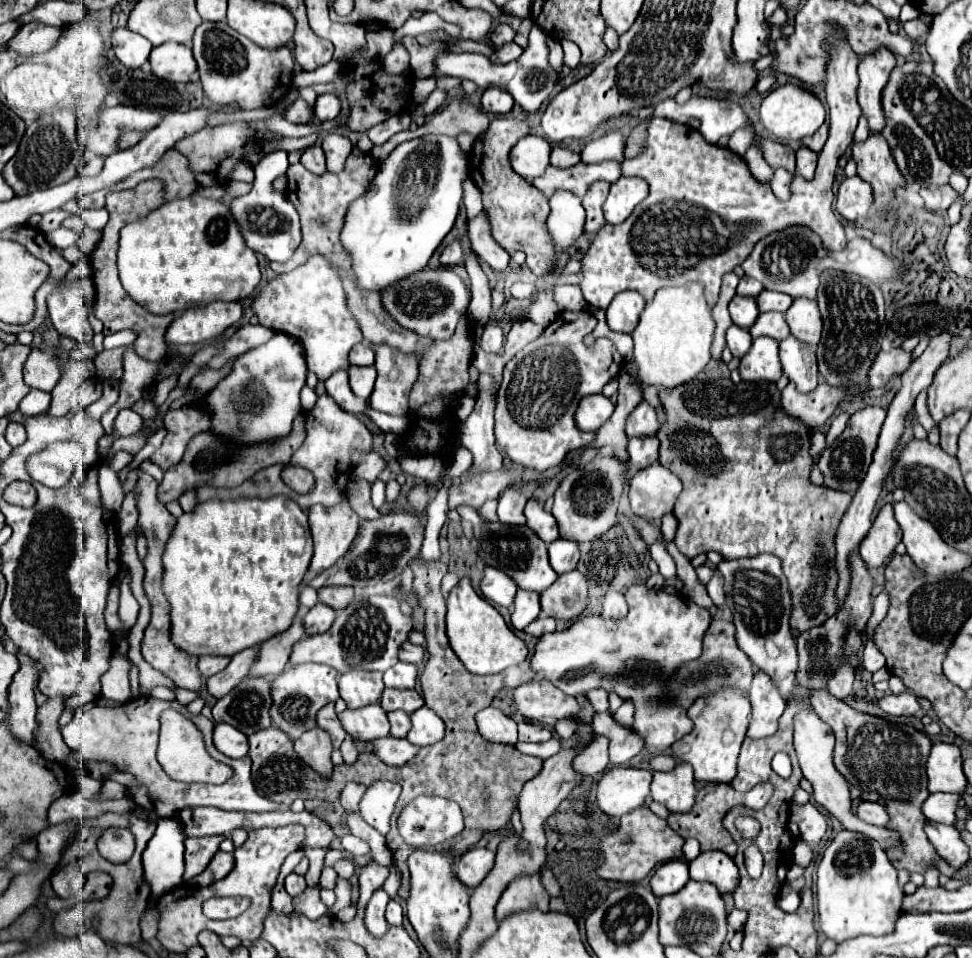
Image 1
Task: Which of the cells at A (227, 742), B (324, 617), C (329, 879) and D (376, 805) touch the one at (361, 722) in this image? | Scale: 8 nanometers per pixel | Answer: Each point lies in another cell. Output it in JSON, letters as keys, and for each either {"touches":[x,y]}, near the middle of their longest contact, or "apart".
{"A":"apart","B":"apart","C":"apart","D":"apart"}

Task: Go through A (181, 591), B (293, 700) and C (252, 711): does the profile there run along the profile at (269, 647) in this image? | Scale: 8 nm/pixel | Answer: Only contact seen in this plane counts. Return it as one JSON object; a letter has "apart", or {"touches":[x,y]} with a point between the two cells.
{"A":{"touches":[283,630]},"B":{"touches":[281,672]},"C":{"touches":[261,675]}}

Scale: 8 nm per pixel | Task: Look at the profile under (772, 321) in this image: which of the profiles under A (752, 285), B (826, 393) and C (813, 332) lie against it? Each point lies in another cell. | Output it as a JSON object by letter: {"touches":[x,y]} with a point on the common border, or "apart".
{"A":"apart","B":"apart","C":{"touches":[787,323]}}

